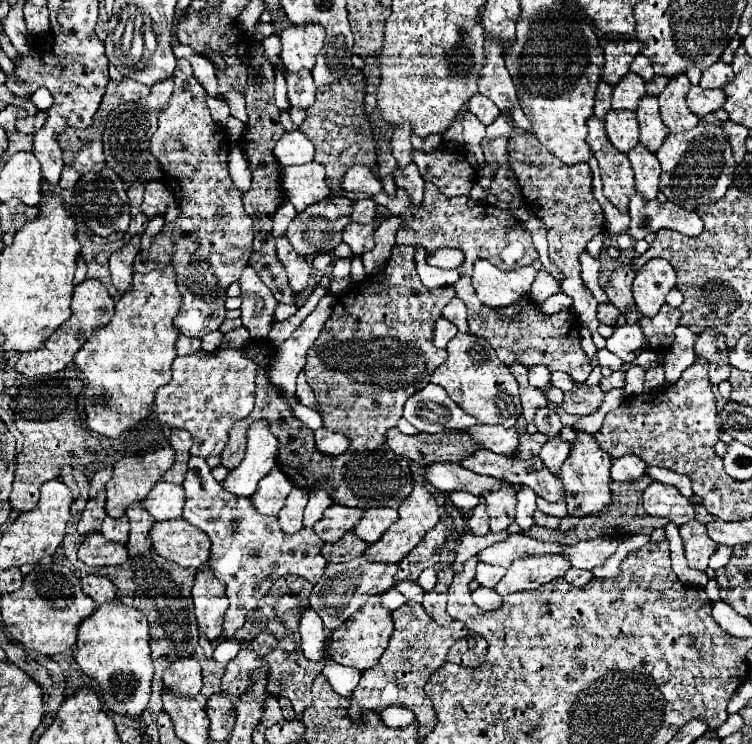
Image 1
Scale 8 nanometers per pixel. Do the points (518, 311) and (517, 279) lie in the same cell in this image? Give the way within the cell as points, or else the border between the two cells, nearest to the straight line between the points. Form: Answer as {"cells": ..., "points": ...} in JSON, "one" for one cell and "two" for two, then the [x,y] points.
{"cells":"two","points":[[471,275],[477,296],[485,306],[502,308],[517,302],[517,300],[525,296],[530,296]]}

